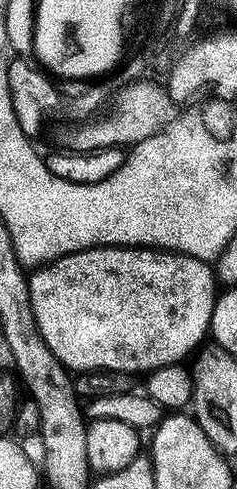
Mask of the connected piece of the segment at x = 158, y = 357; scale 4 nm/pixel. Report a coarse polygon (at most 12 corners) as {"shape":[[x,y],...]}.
{"shape":[[84,249],[29,277],[70,371],[149,375],[210,336],[210,262]]}

